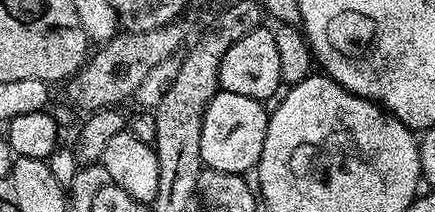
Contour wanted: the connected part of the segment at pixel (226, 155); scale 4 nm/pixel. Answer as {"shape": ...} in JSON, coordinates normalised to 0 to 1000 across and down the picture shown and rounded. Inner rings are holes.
{"shape":[[[501,429],[492,467],[474,505],[474,542],[464,561],[464,750],[471,783],[492,807],[529,816],[577,816],[598,769],[602,675],[611,675],[611,599],[616,594],[618,519],[609,481],[575,467],[568,448],[538,448]]]}

